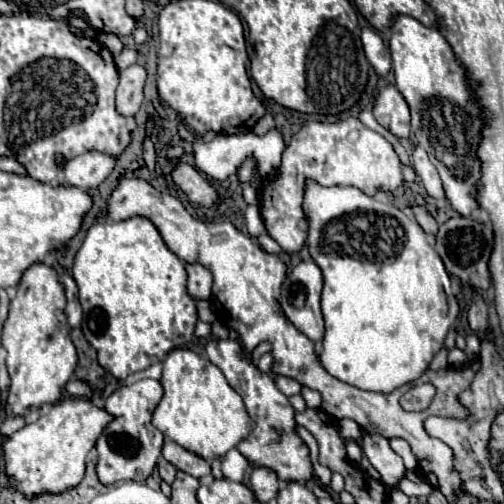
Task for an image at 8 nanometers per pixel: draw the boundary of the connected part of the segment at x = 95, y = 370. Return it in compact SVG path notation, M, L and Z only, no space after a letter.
M71 329L71 339L73 339L73 343L77 347L77 355L79 355L75 375L81 379L87 379L91 385L95 385L95 389L101 389L105 385L103 383L105 369L97 361L97 351L87 343L81 329Z

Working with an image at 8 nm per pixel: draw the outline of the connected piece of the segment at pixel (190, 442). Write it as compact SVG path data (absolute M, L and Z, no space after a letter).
M173 349L163 363L163 399L153 413L153 425L187 451L211 461L237 447L253 429L241 395L225 381L223 373L205 357L189 349Z

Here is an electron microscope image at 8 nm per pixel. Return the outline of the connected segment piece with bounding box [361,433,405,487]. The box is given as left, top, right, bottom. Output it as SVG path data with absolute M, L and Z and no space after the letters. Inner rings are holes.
M365 433L361 439L361 449L371 461L371 465L379 471L381 481L391 487L399 477L405 475L403 459L389 447L389 441L383 435Z

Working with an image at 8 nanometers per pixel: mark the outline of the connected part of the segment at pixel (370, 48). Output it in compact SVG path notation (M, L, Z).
M363 27L361 41L363 41L365 55L367 55L369 63L373 65L373 69L375 69L379 75L387 75L389 69L391 69L391 53L389 53L389 49L385 47L383 39L381 39L371 27Z

